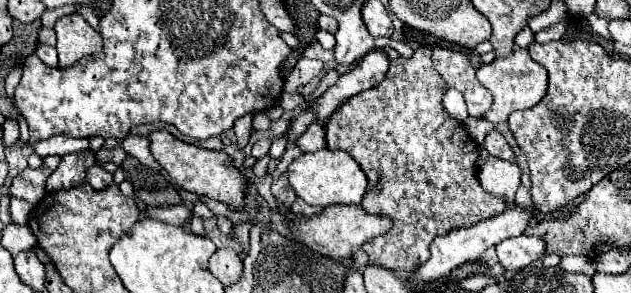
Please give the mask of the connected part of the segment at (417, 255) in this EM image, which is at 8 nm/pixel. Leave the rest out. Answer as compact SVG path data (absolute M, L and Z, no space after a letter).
M420 47L412 59L392 59L384 81L368 91L350 97L326 123L326 143L328 149L342 149L350 153L368 177L368 191L362 199L362 207L368 213L388 215L394 225L386 235L370 239L364 243L364 251L370 261L392 269L392 271L412 271L416 265L424 263L430 253L430 243L436 235L444 235L456 227L476 225L482 219L502 213L504 201L500 197L486 193L476 179L476 159L478 147L466 133L464 125L454 121L442 107L442 87L436 69L432 69L430 49Z

